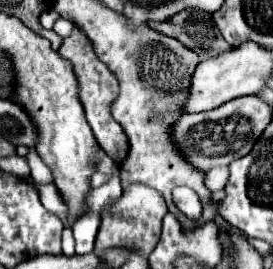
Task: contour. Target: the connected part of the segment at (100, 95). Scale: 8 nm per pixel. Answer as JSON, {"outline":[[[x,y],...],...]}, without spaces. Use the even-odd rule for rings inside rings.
{"outline":[[[74,26],[72,34],[68,38],[62,40],[62,46],[58,50],[62,54],[62,58],[68,58],[72,62],[72,68],[76,72],[76,78],[78,78],[78,86],[80,86],[80,100],[82,100],[82,106],[84,106],[84,112],[86,112],[86,118],[88,118],[88,124],[92,126],[94,130],[94,136],[100,144],[100,148],[112,156],[112,158],[118,158],[122,154],[126,154],[126,148],[128,148],[128,140],[126,140],[126,134],[122,130],[122,126],[112,118],[110,114],[110,106],[114,104],[114,100],[118,98],[118,78],[114,78],[114,72],[102,64],[96,54],[92,54],[92,44],[88,40],[88,36],[84,34],[84,30],[80,26]]]}

